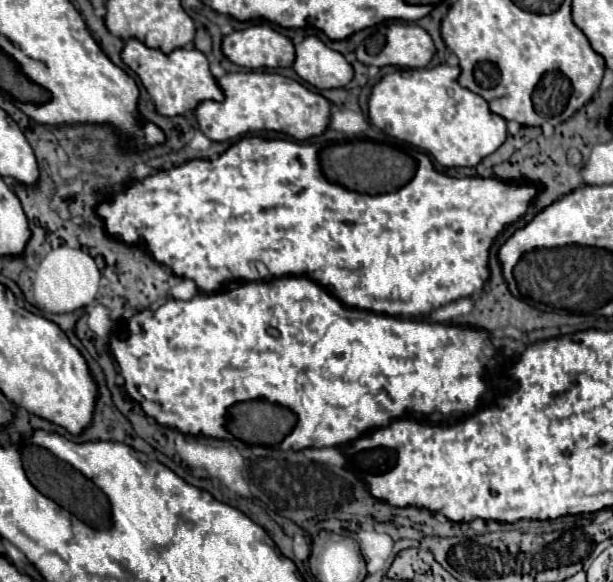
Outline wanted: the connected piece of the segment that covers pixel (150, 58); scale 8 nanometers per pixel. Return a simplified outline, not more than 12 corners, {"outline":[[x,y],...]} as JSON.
{"outline":[[136,38],[122,62],[162,116],[224,100],[206,56],[170,54]]}

